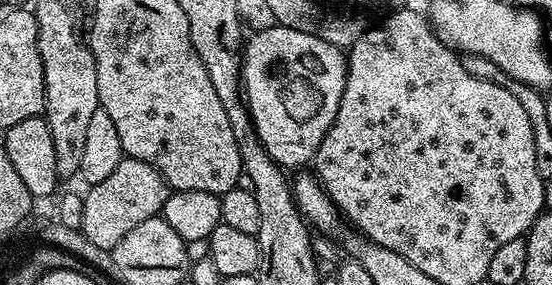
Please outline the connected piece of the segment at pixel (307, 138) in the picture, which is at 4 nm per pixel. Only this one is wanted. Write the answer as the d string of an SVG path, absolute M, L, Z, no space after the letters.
M275 24L271 28L248 35L241 54L243 97L246 106L249 107L253 127L263 148L278 166L305 168L312 163L323 136L327 136L335 120L335 112L339 112L339 100L343 96L346 69L346 51L314 34Z

